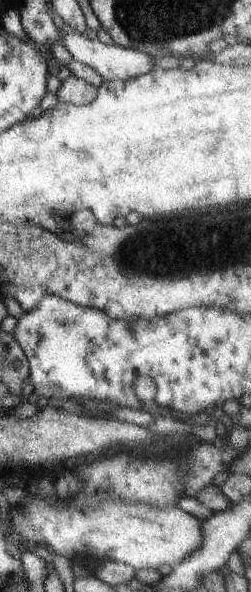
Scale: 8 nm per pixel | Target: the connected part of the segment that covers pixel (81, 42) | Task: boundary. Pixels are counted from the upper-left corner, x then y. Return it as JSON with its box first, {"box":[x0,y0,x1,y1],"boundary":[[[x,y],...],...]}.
{"box":[63,32,156,80],"boundary":[[[68,32],[63,38],[63,44],[75,61],[93,68],[103,80],[137,79],[155,69],[153,63],[156,58],[115,44],[105,45],[100,40],[91,40],[83,33]]]}

